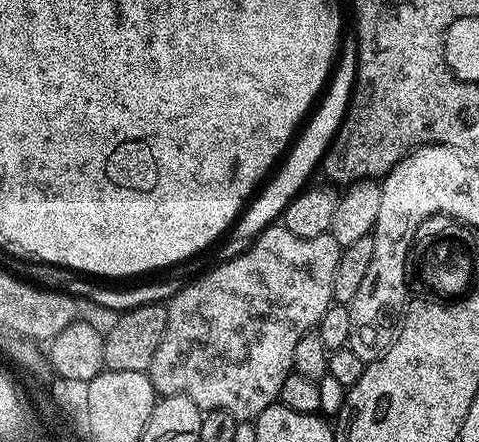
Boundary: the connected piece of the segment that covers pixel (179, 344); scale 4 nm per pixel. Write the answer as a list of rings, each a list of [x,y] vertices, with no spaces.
[[[277,222],[266,228],[264,232],[260,232],[256,240],[252,241],[241,255],[222,259],[220,261],[222,264],[218,268],[203,273],[198,280],[191,281],[186,288],[185,285],[178,287],[173,299],[168,301],[167,330],[148,370],[149,381],[152,382],[155,391],[161,396],[189,396],[191,402],[195,402],[195,406],[199,406],[205,412],[222,408],[223,411],[229,411],[241,422],[252,421],[260,412],[267,410],[267,406],[278,403],[283,390],[283,378],[287,378],[293,371],[295,346],[299,343],[299,338],[303,338],[303,334],[314,331],[329,305],[334,303],[335,270],[339,266],[342,247],[343,245],[339,242],[335,242],[335,238],[331,234],[319,238],[299,238],[295,234],[291,234],[291,230],[287,230],[284,223]]]

